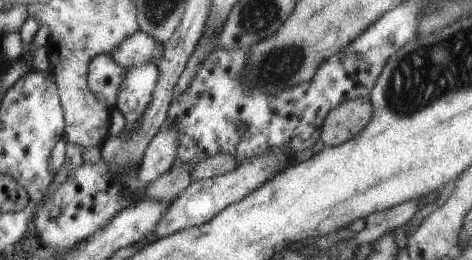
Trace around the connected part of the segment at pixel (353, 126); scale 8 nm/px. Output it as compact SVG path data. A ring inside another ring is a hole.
M367 96L347 99L325 115L319 127L319 141L323 147L344 143L359 133L370 118L371 105Z

